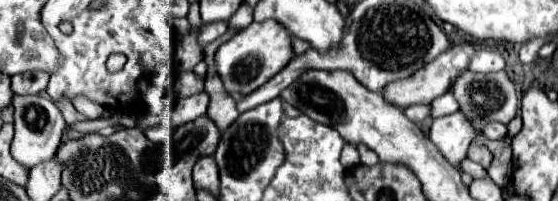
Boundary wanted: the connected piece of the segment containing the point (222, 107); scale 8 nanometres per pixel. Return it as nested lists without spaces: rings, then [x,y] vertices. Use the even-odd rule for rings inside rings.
[[[228,29],[223,36],[208,44],[204,50],[204,61],[207,65],[204,92],[210,97],[206,114],[216,122],[221,132],[224,132],[238,118],[239,112],[236,109],[236,102],[225,91],[223,83],[217,74],[214,55],[223,42],[230,40],[237,33],[238,31],[236,30]]]

